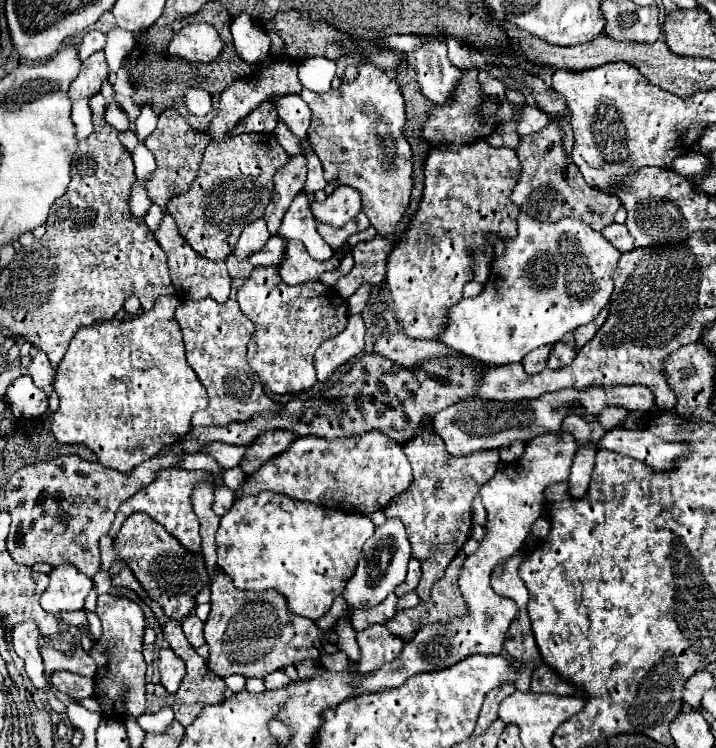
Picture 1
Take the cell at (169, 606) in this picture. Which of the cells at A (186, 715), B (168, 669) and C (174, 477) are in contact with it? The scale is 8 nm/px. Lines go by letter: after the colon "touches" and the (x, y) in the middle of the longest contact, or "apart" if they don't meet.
A: touches (146, 593)
B: apart
C: touches (159, 525)

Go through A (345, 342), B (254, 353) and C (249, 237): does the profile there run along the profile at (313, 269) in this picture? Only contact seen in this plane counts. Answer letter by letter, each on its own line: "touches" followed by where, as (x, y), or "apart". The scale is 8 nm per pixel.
A: apart
B: touches (292, 284)
C: apart

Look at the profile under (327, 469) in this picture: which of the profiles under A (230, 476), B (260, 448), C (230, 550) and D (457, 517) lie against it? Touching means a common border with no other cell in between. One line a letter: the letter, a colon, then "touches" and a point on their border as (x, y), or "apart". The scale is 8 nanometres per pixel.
A: touches (243, 485)
B: touches (274, 457)
C: touches (305, 501)
D: touches (411, 472)

